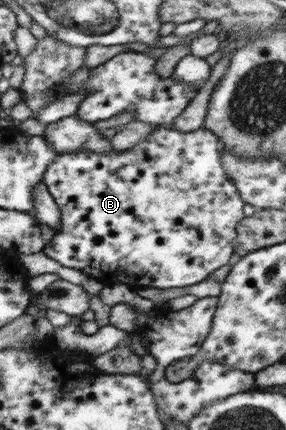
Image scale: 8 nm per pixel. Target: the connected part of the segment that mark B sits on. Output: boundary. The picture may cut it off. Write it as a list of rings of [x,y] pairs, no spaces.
[[[172,126],[171,128],[159,128],[135,149],[105,152],[105,154],[97,154],[89,150],[60,153],[55,156],[56,160],[43,176],[43,182],[61,211],[61,230],[54,236],[51,244],[44,246],[43,252],[49,258],[59,262],[61,266],[83,271],[86,275],[102,282],[104,286],[126,284],[135,289],[142,287],[183,288],[183,286],[191,286],[205,280],[211,272],[227,264],[229,258],[233,256],[233,242],[236,242],[235,236],[238,236],[235,234],[235,226],[238,226],[243,220],[243,206],[245,206],[237,185],[232,182],[228,170],[224,168],[221,149],[221,142],[209,129],[201,127],[195,132],[183,133]]]

